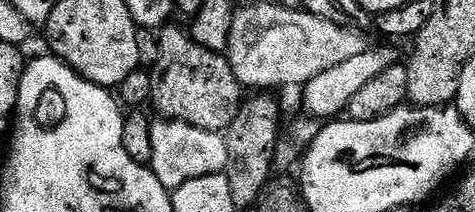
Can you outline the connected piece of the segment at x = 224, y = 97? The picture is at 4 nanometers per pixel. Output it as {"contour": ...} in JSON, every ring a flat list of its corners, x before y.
{"contour":[[164,26,157,35,159,52,150,72,150,106,155,106,164,120,193,125,206,131,226,132,245,102,245,91,239,78,233,73,226,54,197,45,184,28,182,31,171,26]]}

